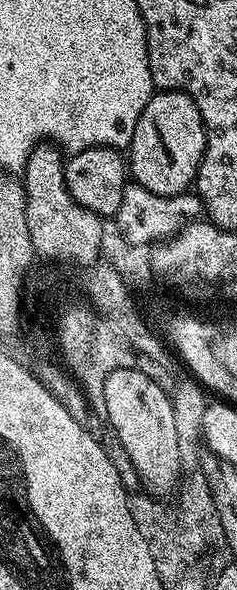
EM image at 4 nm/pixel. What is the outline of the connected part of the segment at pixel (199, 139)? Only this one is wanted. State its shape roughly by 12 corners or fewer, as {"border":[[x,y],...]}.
{"border":[[185,91],[150,96],[128,148],[133,182],[180,195],[206,123]]}

